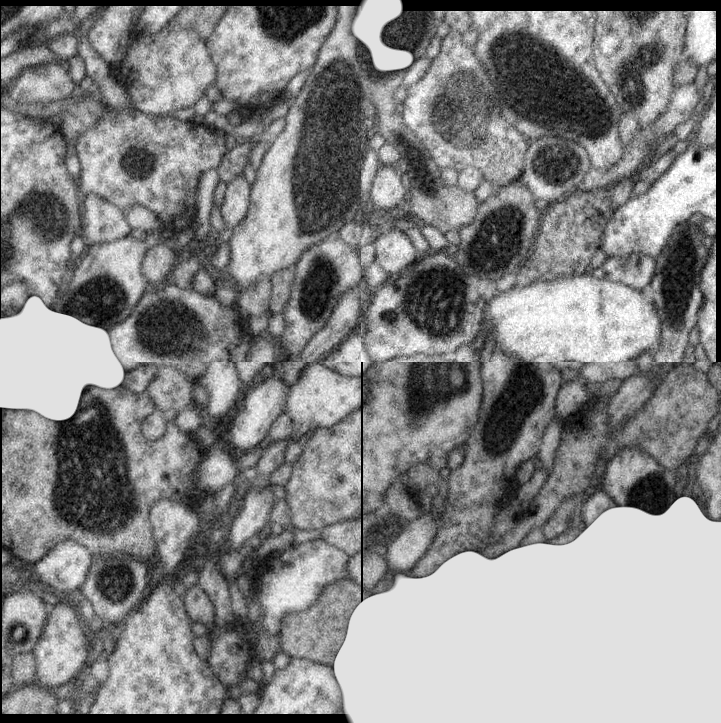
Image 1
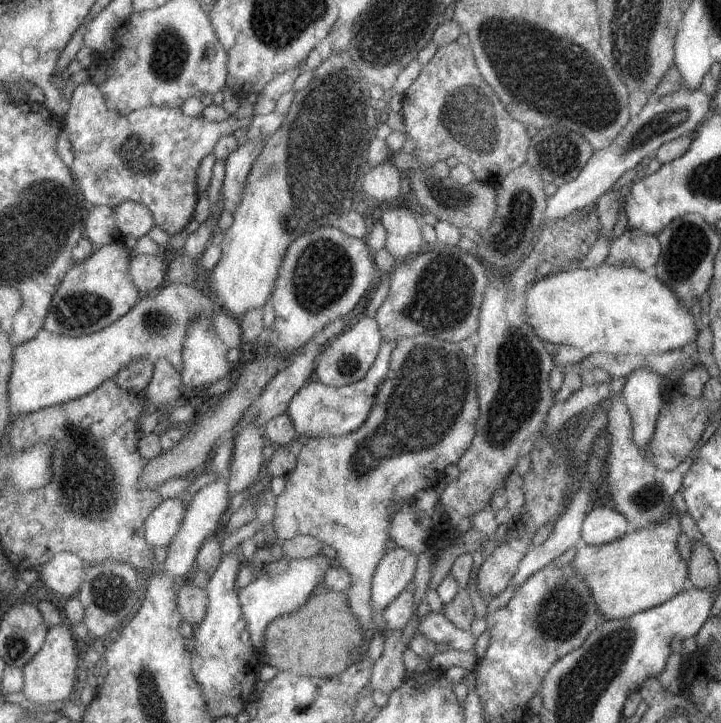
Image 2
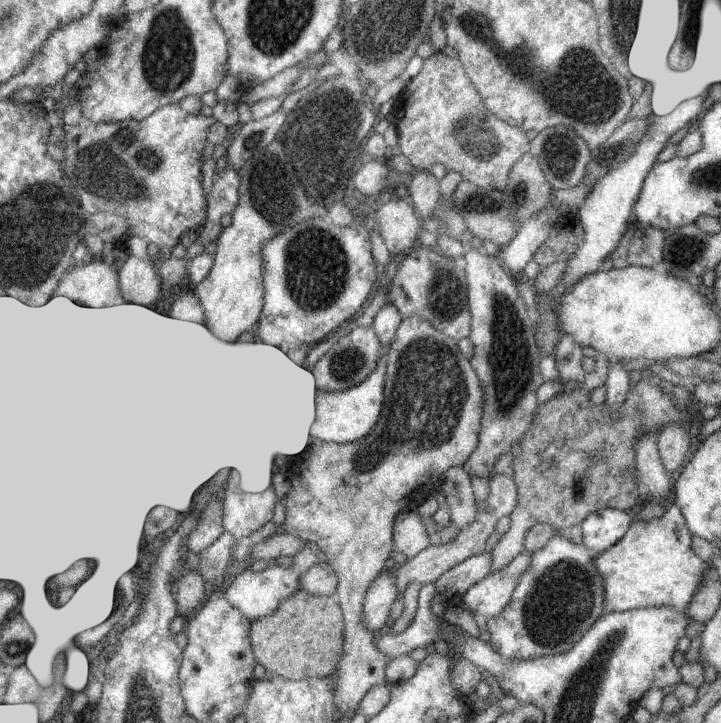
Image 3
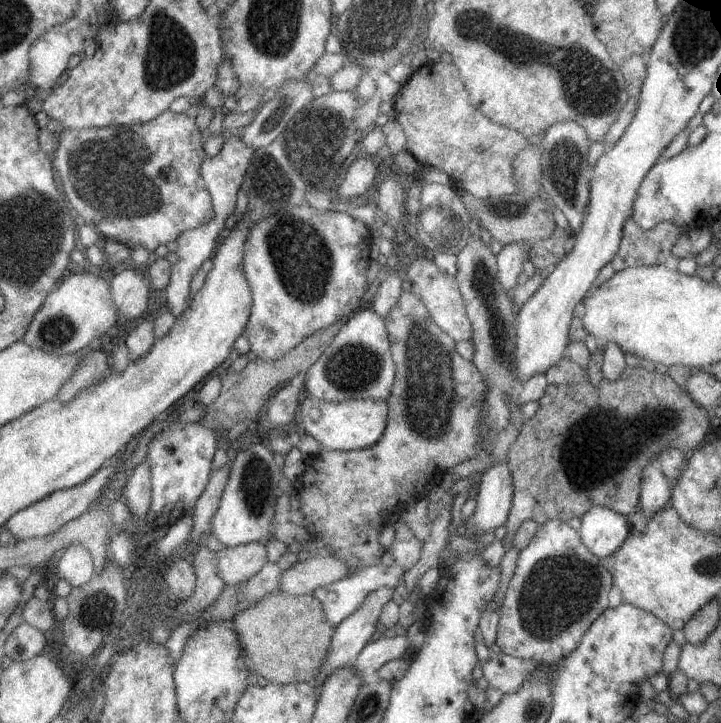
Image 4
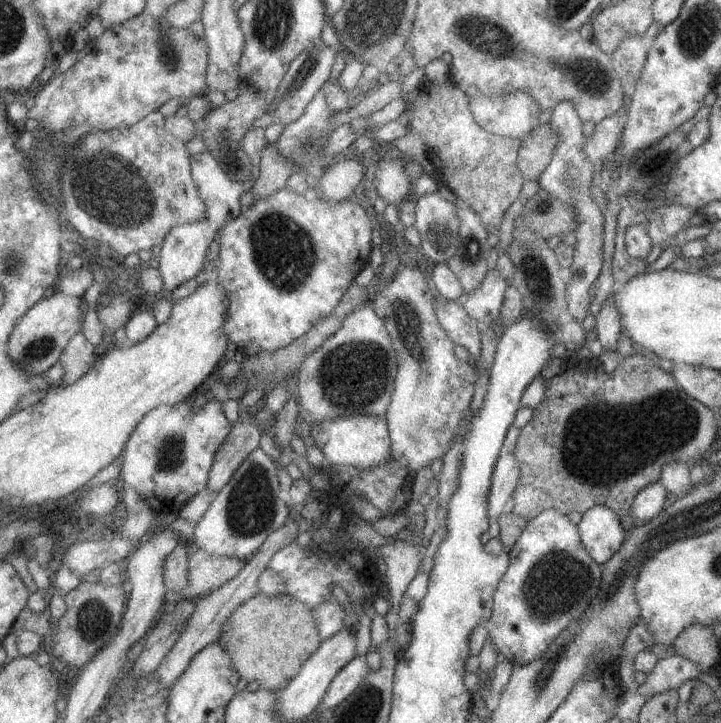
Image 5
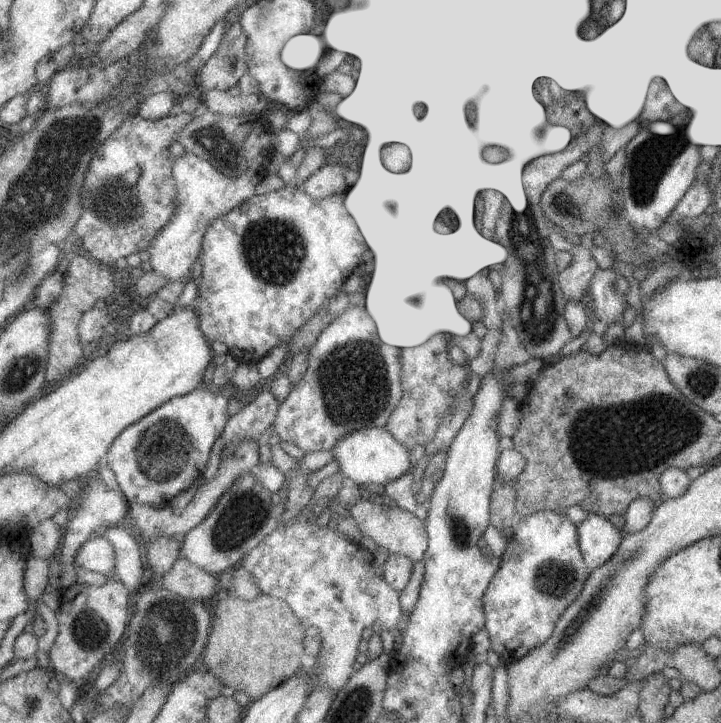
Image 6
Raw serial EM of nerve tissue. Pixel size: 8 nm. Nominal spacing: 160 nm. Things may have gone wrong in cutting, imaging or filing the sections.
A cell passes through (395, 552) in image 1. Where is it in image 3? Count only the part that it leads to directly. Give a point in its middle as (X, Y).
(384, 592)

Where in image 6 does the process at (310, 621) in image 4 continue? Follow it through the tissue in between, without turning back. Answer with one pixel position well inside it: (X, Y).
(258, 644)

